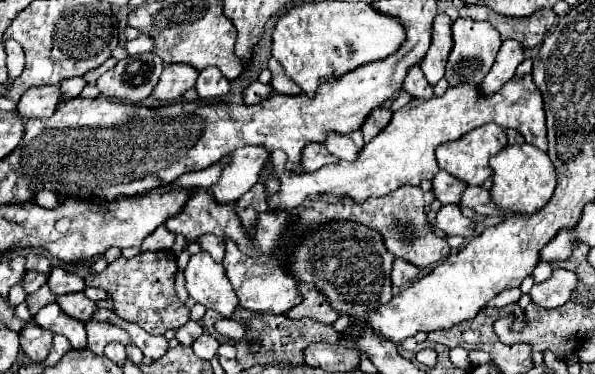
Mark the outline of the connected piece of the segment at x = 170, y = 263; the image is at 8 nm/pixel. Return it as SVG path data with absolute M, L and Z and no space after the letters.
M145 251L135 255L133 259L125 259L125 257L115 259L103 273L85 275L85 285L105 289L113 299L113 309L117 317L129 323L137 323L149 335L165 335L169 329L179 329L189 321L189 309L175 295L175 273L177 273L177 259L173 251Z

